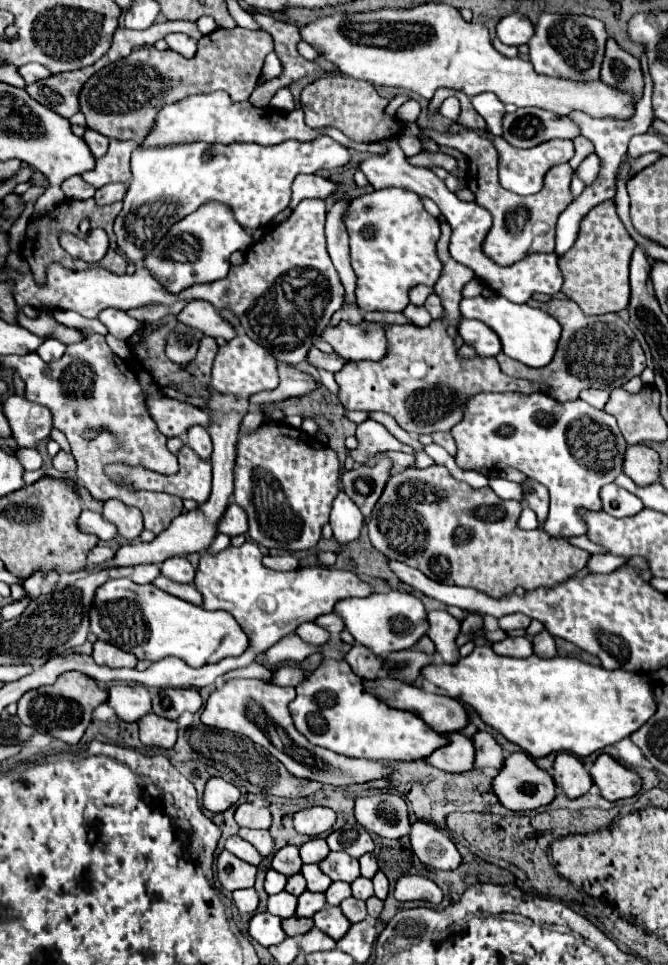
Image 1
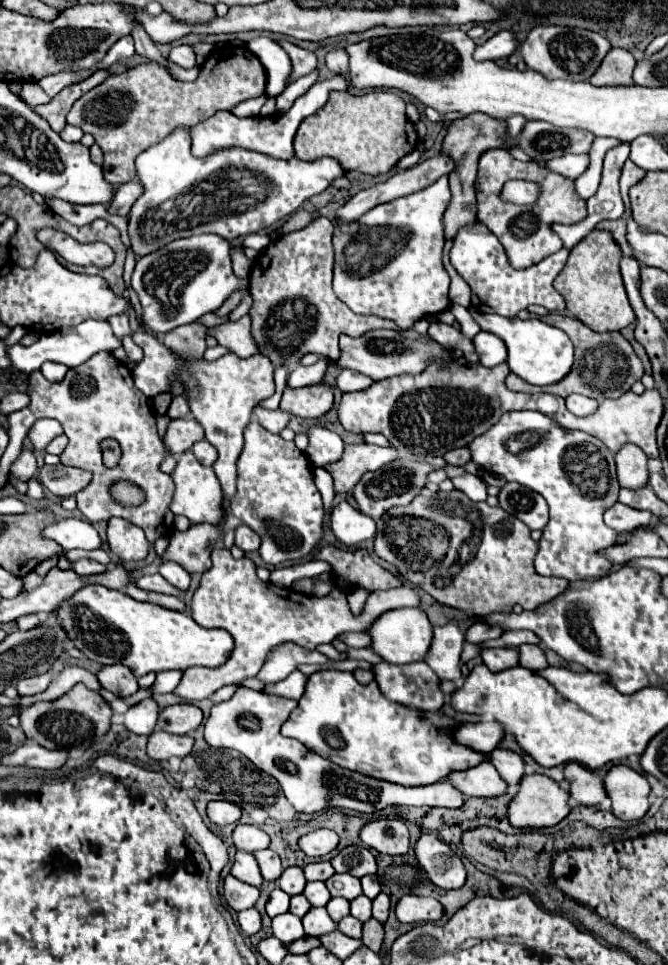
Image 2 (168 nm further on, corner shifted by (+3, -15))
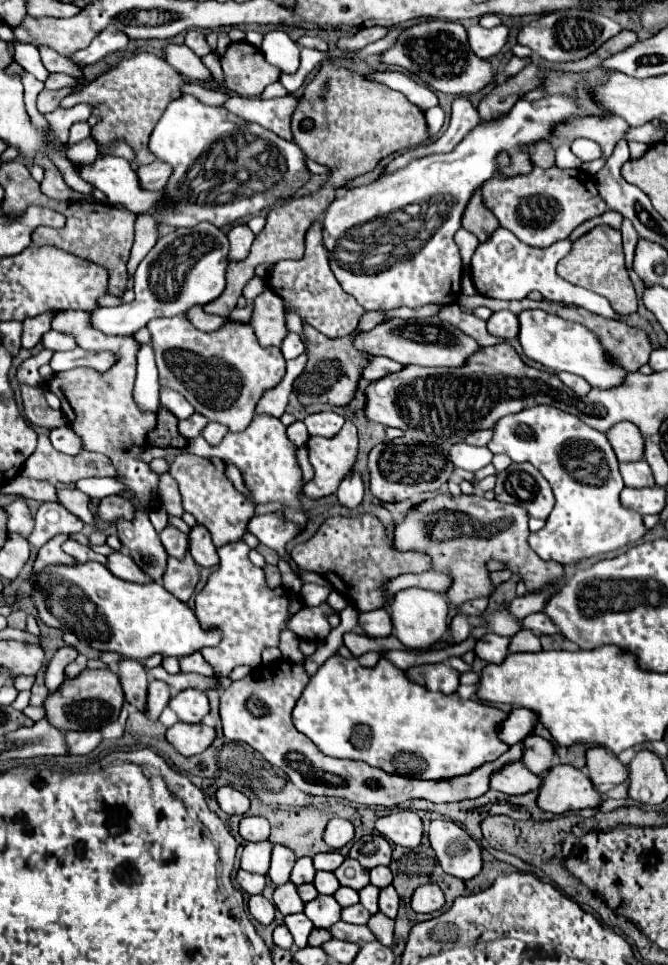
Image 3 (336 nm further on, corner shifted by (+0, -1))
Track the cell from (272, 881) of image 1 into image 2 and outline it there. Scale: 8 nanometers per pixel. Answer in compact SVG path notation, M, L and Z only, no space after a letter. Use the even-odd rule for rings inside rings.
M274 889L270 893L270 899L266 903L266 913L270 917L276 917L280 913L286 913L288 911L288 903L290 903L290 897L282 891L282 889Z

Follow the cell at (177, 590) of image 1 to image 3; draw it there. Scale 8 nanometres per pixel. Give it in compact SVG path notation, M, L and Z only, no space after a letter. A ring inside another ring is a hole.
M111 553L107 563L107 569L117 575L123 581L133 581L133 583L149 583L151 579L145 577L145 573L141 573L141 569L137 569L137 565L133 563L133 559L129 555L123 553Z

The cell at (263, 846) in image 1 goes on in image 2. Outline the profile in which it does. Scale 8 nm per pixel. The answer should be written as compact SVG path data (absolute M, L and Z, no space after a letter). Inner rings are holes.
M262 849L262 851L254 851L254 857L260 865L260 871L262 871L262 877L264 881L276 881L280 875L282 875L282 865L280 865L280 859L278 855L272 851L272 849Z

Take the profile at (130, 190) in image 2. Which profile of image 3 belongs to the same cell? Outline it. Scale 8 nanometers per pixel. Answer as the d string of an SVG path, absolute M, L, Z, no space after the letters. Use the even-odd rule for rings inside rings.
M163 161L141 165L137 169L137 175L141 177L141 185L145 185L145 189L165 189L171 173L173 173L173 167Z

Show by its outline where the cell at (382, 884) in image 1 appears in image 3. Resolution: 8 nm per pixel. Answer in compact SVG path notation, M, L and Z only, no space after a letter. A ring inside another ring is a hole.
M393 885L381 889L381 895L379 895L379 911L385 913L387 917L395 919L397 917L397 909L399 909L399 895L393 889Z

